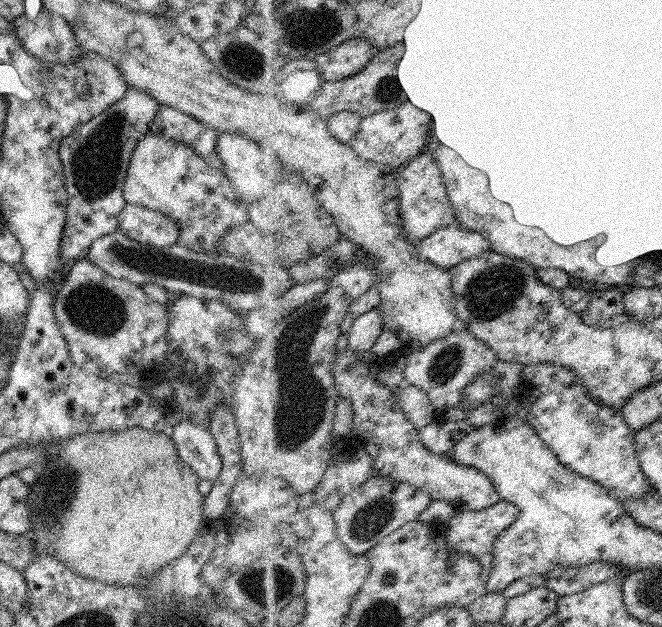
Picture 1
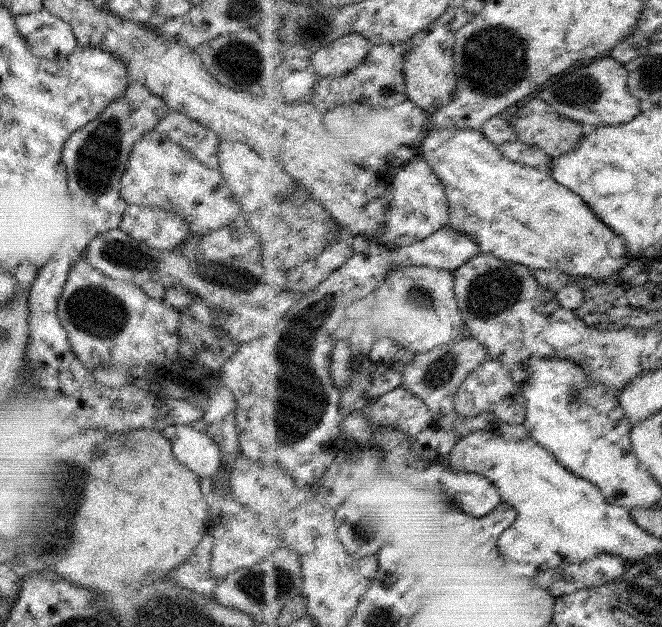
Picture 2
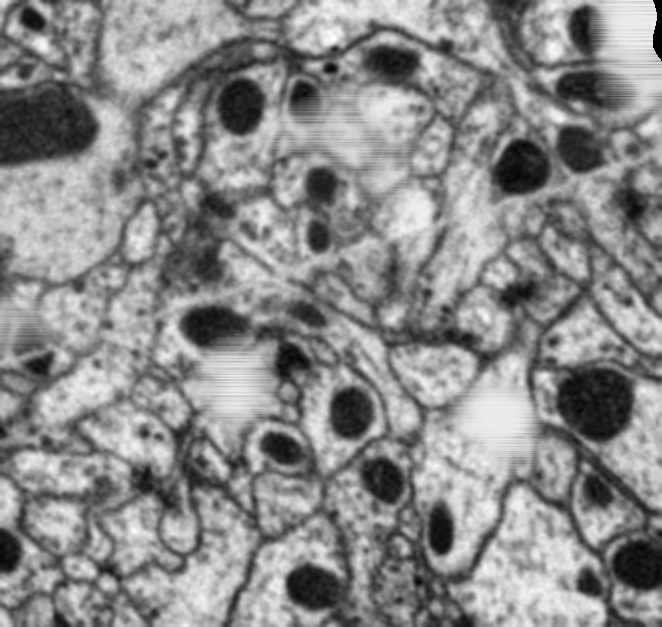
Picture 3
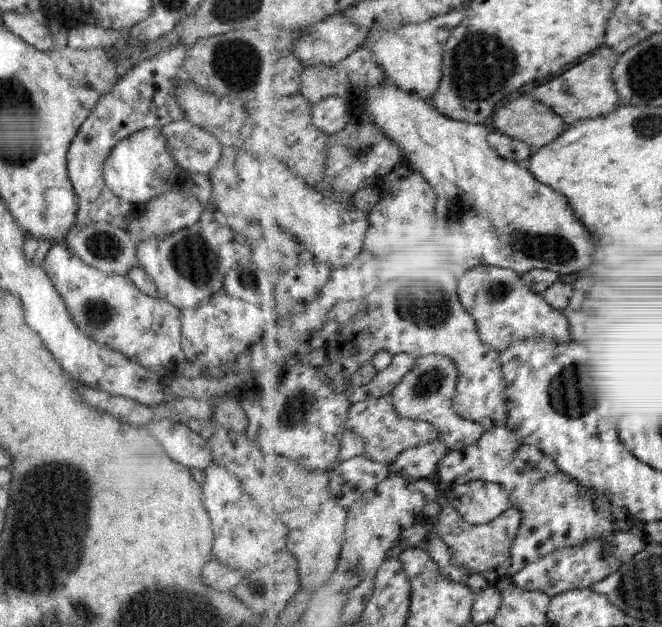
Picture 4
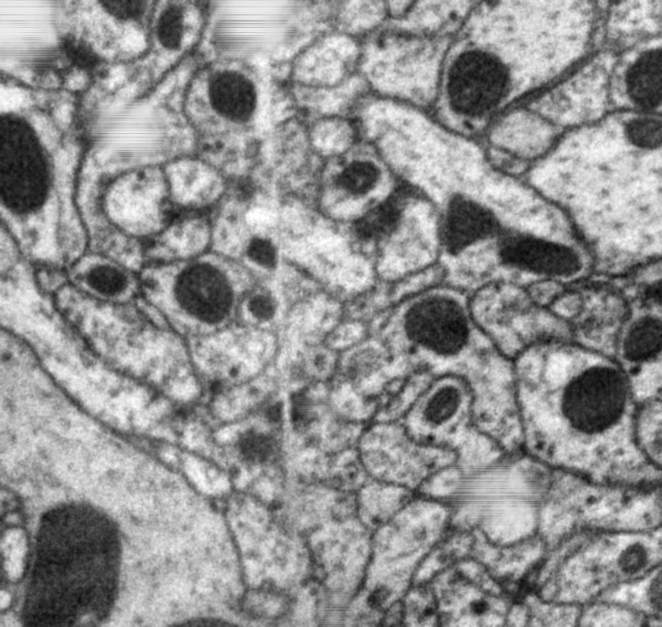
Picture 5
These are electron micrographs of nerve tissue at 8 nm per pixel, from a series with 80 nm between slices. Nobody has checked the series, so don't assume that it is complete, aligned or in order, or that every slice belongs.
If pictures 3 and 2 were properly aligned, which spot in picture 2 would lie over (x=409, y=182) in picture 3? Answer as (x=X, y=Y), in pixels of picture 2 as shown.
(x=219, y=175)

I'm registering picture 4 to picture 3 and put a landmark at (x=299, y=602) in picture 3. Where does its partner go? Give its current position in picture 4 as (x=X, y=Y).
(x=586, y=408)

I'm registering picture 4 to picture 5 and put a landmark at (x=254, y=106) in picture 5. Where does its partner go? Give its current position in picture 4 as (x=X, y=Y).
(x=252, y=77)

